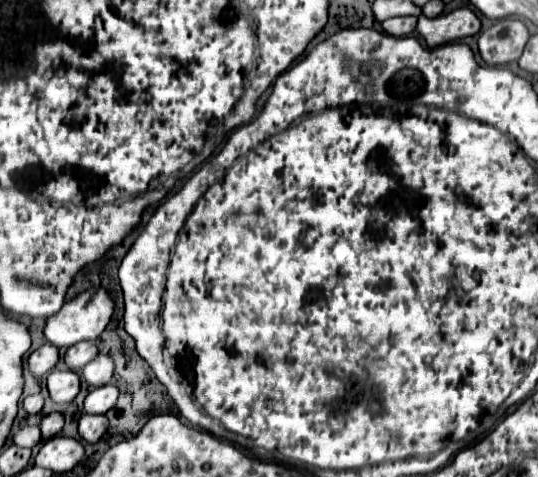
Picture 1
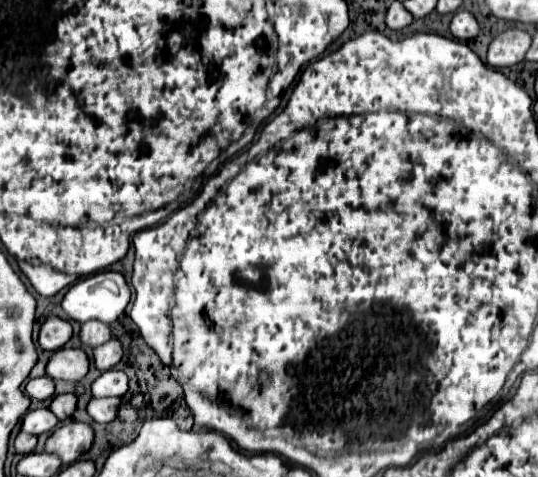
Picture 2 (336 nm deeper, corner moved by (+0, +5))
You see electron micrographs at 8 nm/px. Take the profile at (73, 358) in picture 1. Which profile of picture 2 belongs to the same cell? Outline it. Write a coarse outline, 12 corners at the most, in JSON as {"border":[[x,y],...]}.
{"border":[[84,323],[80,343],[98,347],[110,341],[110,327],[104,323]]}

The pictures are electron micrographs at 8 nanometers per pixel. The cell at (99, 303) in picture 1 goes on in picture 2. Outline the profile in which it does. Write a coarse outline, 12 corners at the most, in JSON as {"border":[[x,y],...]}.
{"border":[[116,271],[74,283],[62,299],[72,321],[110,325],[130,289]]}

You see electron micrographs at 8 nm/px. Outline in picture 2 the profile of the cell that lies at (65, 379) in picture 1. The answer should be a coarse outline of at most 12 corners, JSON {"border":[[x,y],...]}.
{"border":[[82,349],[52,353],[50,379],[80,381],[88,373]]}

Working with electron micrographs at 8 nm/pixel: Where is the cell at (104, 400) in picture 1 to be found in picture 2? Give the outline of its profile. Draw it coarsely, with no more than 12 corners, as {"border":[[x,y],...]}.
{"border":[[104,371],[92,383],[94,397],[122,397],[128,391],[124,371]]}

